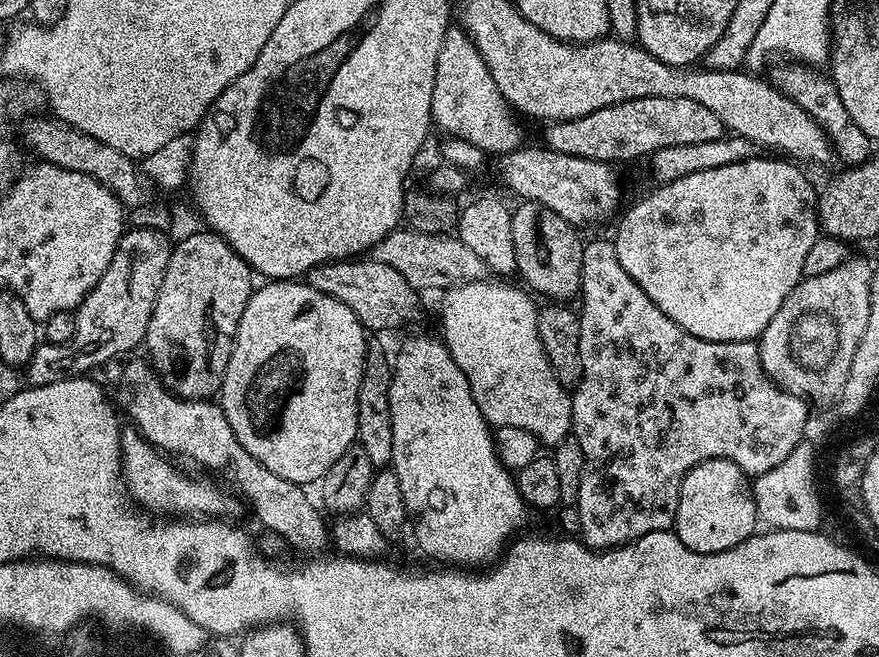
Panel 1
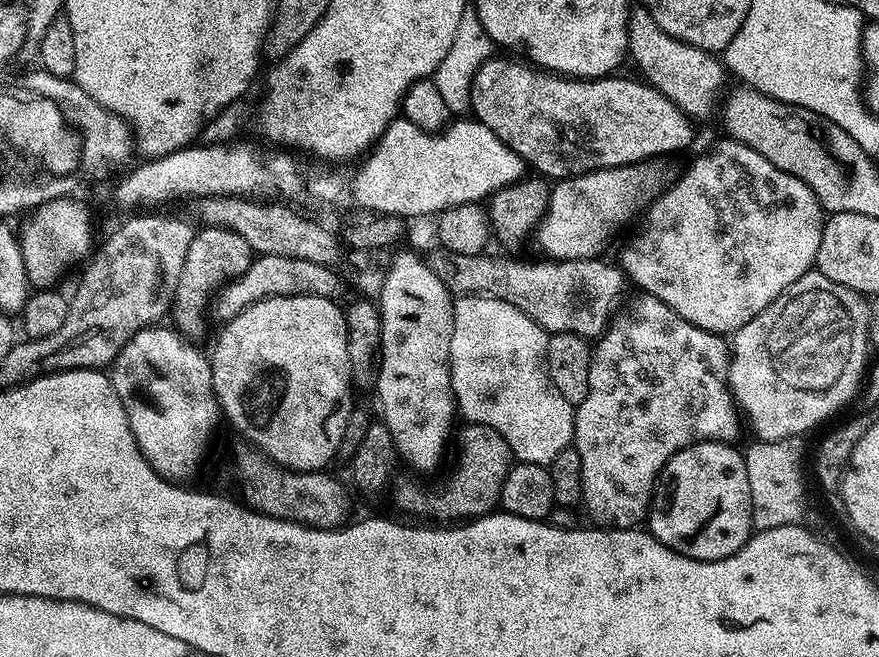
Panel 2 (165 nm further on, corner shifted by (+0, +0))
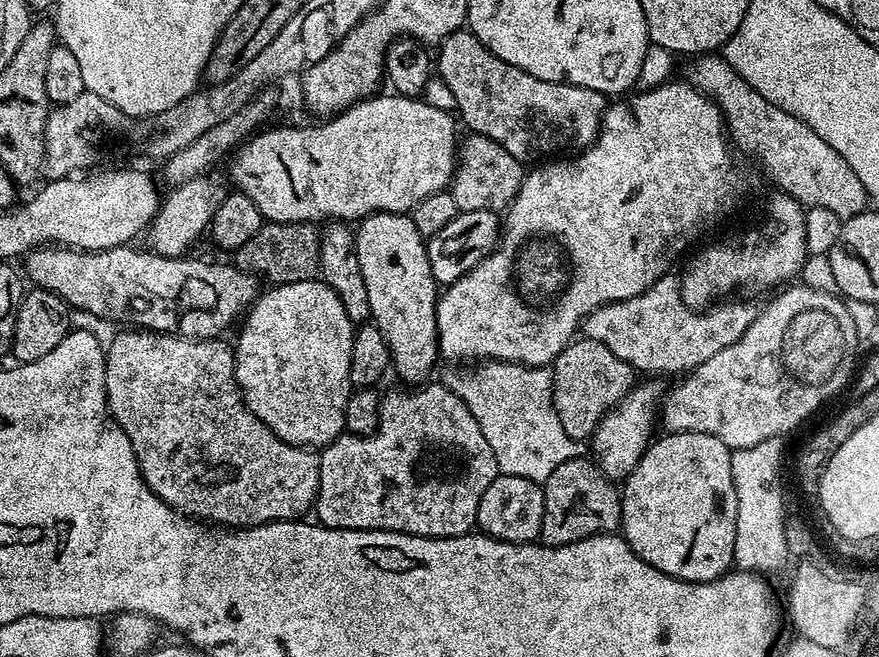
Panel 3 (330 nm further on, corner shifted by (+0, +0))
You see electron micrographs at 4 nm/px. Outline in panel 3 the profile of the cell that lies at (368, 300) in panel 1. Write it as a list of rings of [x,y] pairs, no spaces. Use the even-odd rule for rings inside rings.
[[[41,246],[32,249],[23,257],[22,263],[28,271],[28,276],[32,279],[31,283],[37,288],[45,288],[54,294],[58,294],[63,300],[73,309],[85,308],[92,316],[101,316],[104,320],[129,320],[129,325],[139,326],[144,330],[154,332],[162,332],[170,336],[182,336],[189,340],[210,340],[224,334],[224,331],[231,326],[232,323],[239,321],[241,317],[247,313],[250,305],[257,299],[258,291],[256,292],[257,277],[251,272],[246,272],[238,267],[235,263],[228,264],[211,264],[208,260],[188,260],[184,256],[160,256],[151,250],[139,252],[136,246],[125,246],[123,248],[111,248],[105,252],[81,252],[67,246]]]

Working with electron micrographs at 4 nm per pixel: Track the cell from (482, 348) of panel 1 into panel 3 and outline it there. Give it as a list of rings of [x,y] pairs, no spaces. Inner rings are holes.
[[[490,360],[475,365],[473,372],[448,372],[442,376],[448,389],[474,414],[474,422],[482,429],[486,442],[490,442],[490,450],[494,450],[496,470],[502,476],[517,476],[543,485],[550,474],[554,474],[562,462],[570,462],[570,458],[581,455],[581,445],[566,430],[562,430],[562,422],[556,413],[556,401],[552,399],[552,373],[547,367],[528,368],[524,364],[508,364],[504,360]]]

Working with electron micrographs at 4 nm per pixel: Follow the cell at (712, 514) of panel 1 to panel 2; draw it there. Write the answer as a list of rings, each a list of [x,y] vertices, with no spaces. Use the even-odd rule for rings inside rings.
[[[700,440],[678,450],[656,478],[646,528],[658,542],[695,560],[721,560],[753,535],[750,478],[744,452],[731,443]]]

